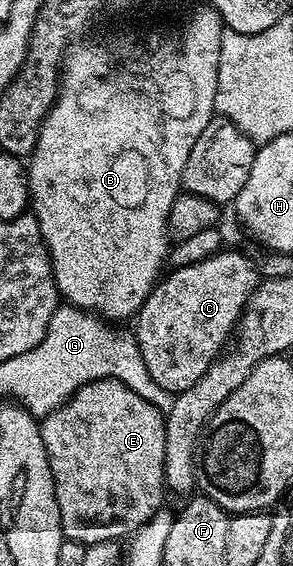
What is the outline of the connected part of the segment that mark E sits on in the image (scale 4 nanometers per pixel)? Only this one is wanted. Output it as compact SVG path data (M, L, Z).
M96 379L77 389L59 409L41 418L40 424L44 451L48 451L48 463L52 467L65 540L78 541L87 546L101 541L126 539L135 529L152 520L158 509L163 508L166 418L163 410L136 395L132 387L116 379Z

